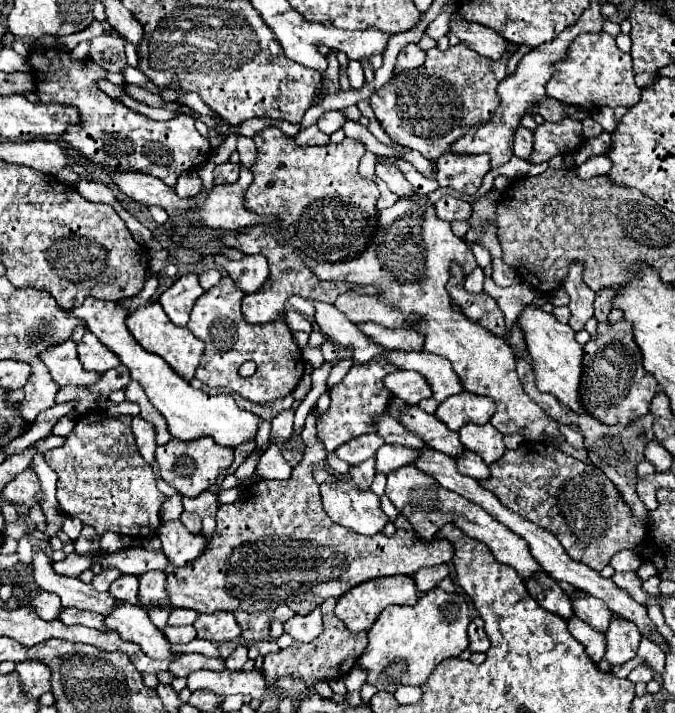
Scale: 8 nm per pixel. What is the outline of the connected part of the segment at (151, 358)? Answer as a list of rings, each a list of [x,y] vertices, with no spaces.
[[[88,296],[80,308],[66,310],[66,312],[73,316],[84,318],[86,324],[88,324],[88,330],[104,346],[108,346],[122,360],[124,366],[128,366],[132,380],[140,382],[140,386],[144,388],[148,400],[166,418],[168,432],[170,432],[172,438],[188,442],[188,440],[210,436],[220,446],[236,448],[236,446],[240,446],[240,444],[244,444],[244,442],[248,442],[248,440],[252,440],[256,436],[260,418],[256,414],[240,408],[230,394],[208,396],[206,392],[192,388],[160,356],[146,352],[126,328],[126,318],[130,314],[128,308],[122,308],[118,302],[106,302],[106,300],[98,300],[98,298]]]

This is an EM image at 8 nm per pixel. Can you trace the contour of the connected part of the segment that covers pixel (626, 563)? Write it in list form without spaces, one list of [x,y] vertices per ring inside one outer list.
[[[624,549],[620,554],[616,554],[616,558],[612,558],[610,566],[612,566],[616,572],[622,572],[637,571],[640,564],[637,564],[637,559],[633,559],[633,551]]]

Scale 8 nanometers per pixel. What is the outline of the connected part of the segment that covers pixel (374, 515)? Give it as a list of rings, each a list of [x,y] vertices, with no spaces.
[[[338,480],[320,486],[326,514],[340,526],[372,536],[382,532],[388,516],[380,510],[380,500],[372,490],[360,490],[352,480]]]

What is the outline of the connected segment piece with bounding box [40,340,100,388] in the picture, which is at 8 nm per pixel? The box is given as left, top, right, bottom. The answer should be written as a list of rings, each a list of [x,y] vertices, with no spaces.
[[[64,342],[60,346],[54,346],[52,350],[46,350],[40,354],[42,362],[48,366],[52,378],[60,386],[82,386],[88,388],[100,380],[100,374],[84,370],[78,352],[76,352],[76,342]]]

